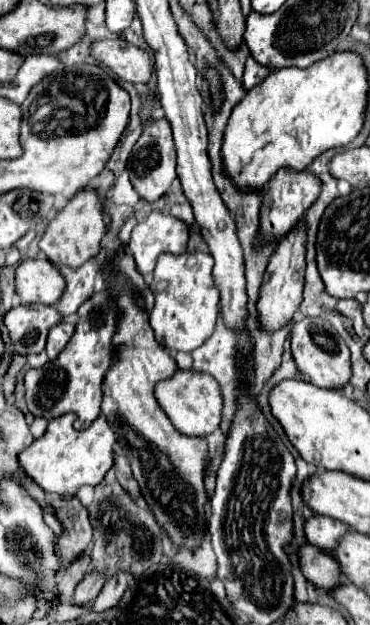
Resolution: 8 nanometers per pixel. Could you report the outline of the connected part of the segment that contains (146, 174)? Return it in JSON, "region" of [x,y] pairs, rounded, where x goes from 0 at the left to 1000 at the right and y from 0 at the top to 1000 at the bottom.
{"region":[[[449,190],[416,194],[416,200],[405,200],[384,213],[384,219],[357,238],[357,251],[346,258],[346,277],[351,277],[357,299],[395,325],[416,325],[454,309],[465,290],[476,286],[476,242],[465,226],[465,206]]]}

